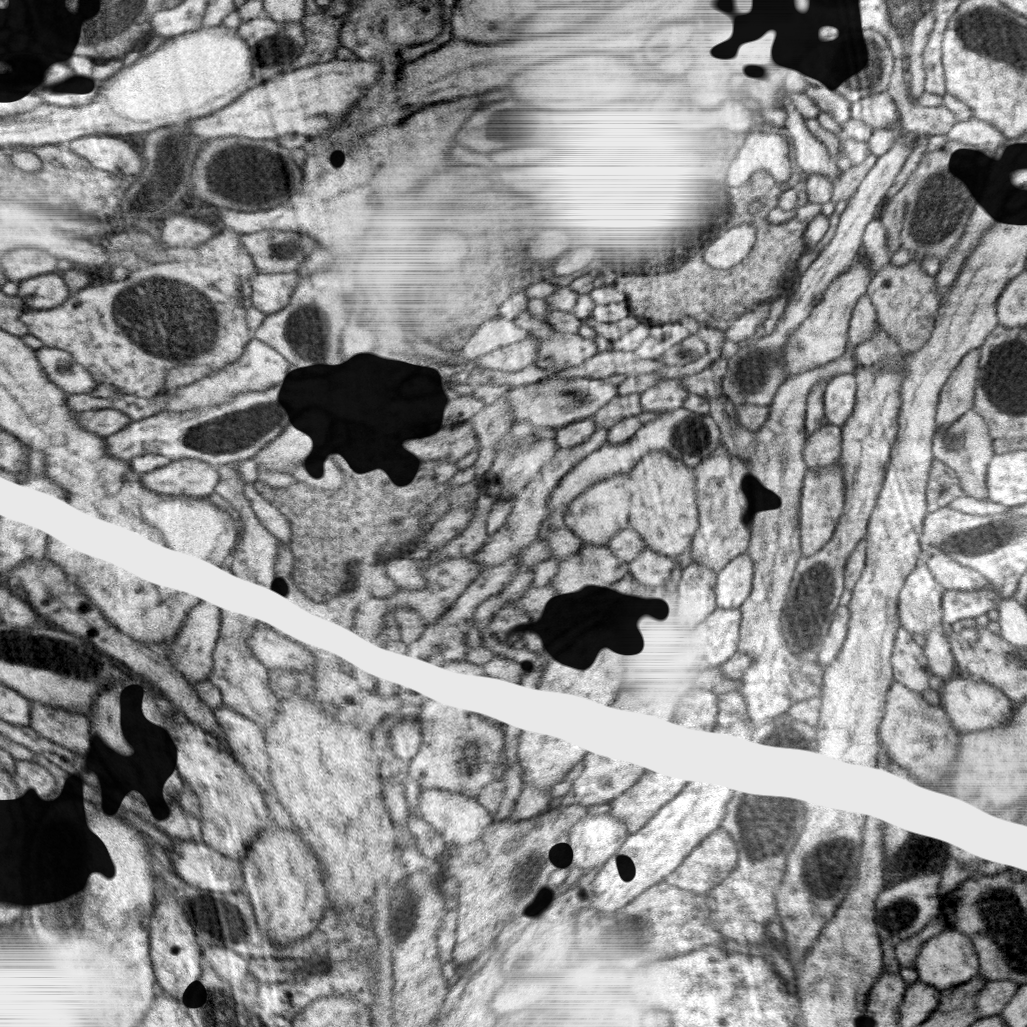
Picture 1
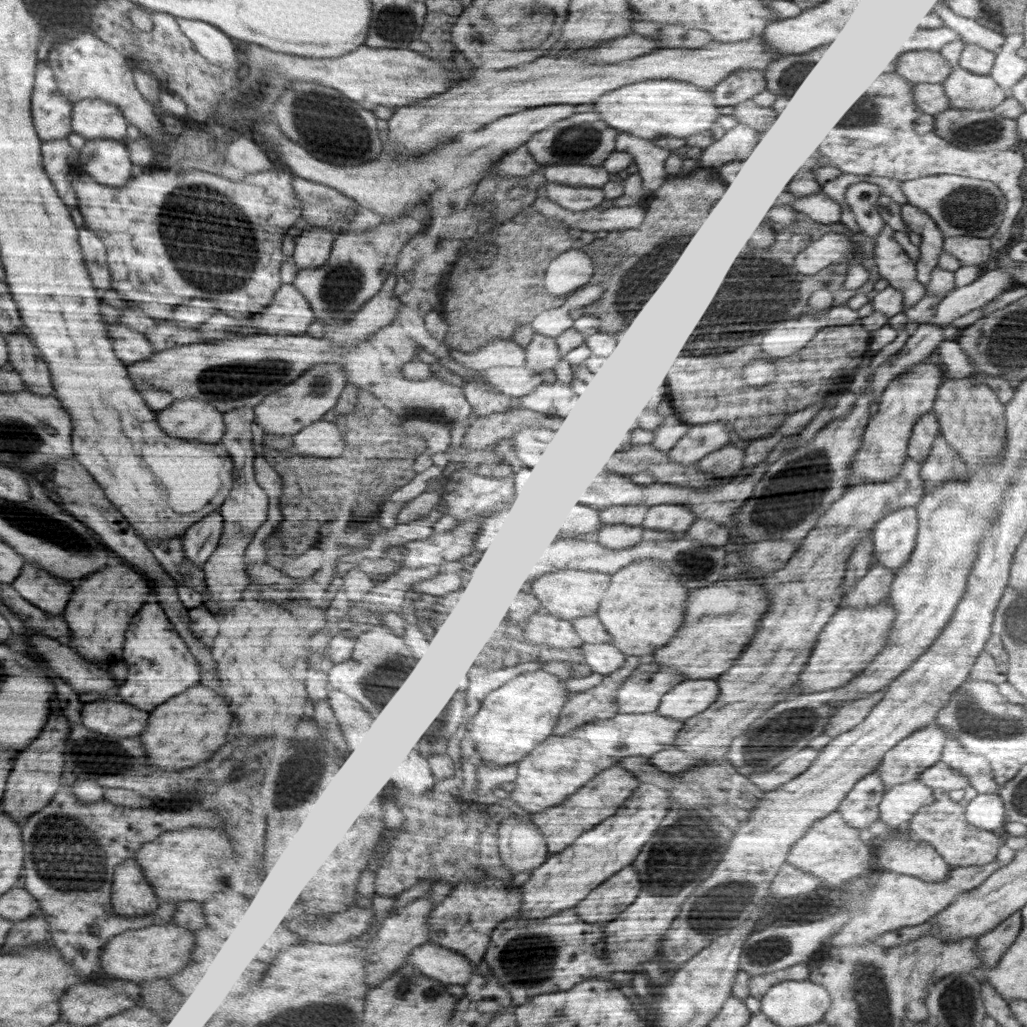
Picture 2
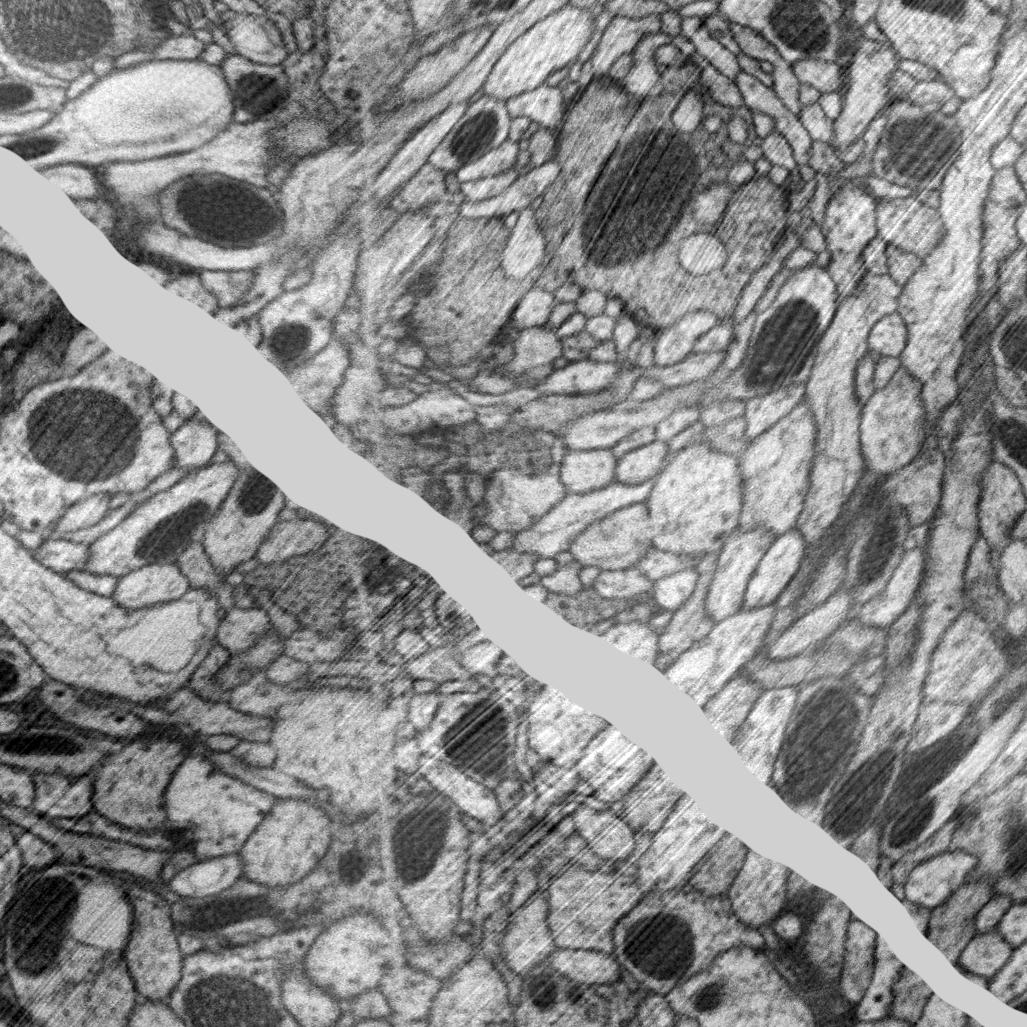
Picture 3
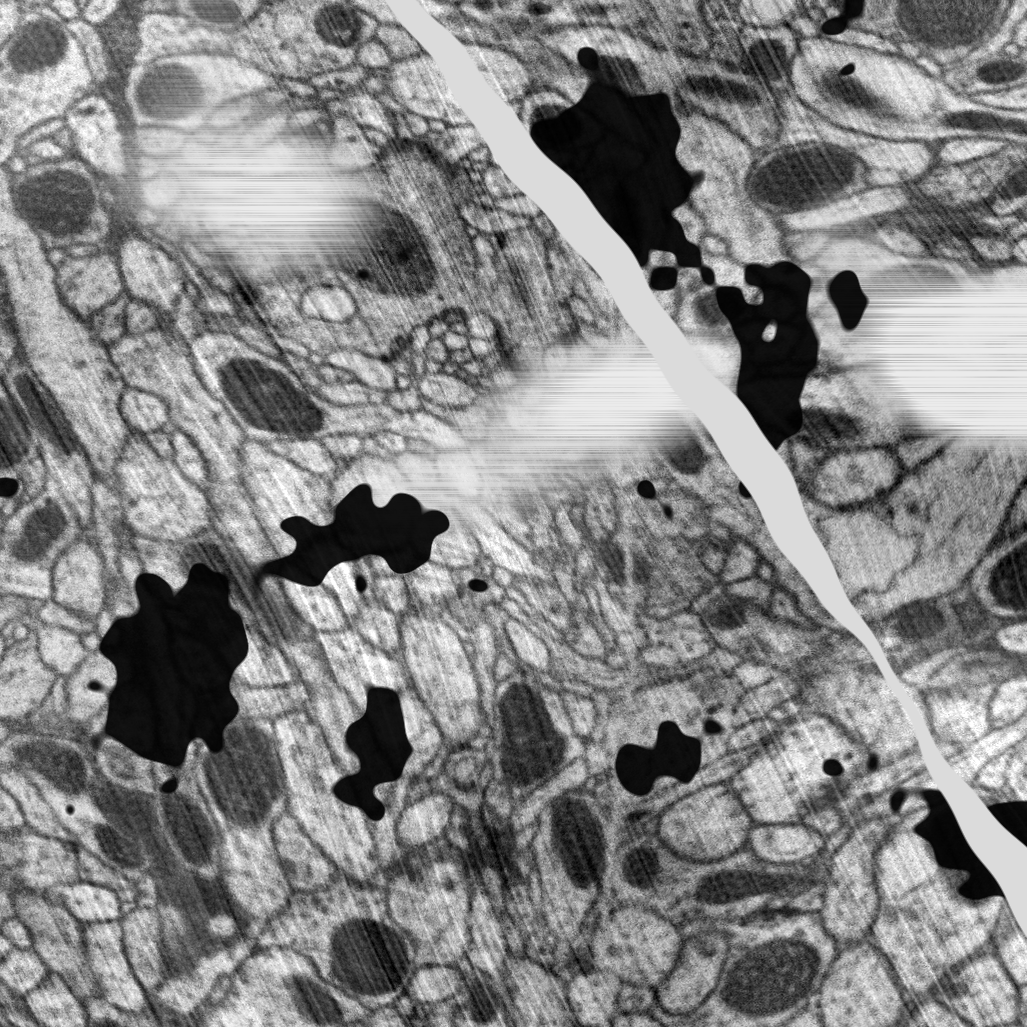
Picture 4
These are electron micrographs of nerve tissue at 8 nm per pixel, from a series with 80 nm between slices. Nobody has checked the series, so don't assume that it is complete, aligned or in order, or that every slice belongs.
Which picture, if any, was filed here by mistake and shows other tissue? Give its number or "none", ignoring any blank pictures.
none

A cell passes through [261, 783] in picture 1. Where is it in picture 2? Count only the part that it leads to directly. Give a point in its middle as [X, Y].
[203, 624]

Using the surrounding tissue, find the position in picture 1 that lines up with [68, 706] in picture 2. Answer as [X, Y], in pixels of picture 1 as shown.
[163, 857]

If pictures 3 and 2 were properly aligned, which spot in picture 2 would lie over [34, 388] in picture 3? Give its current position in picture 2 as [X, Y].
[184, 167]

